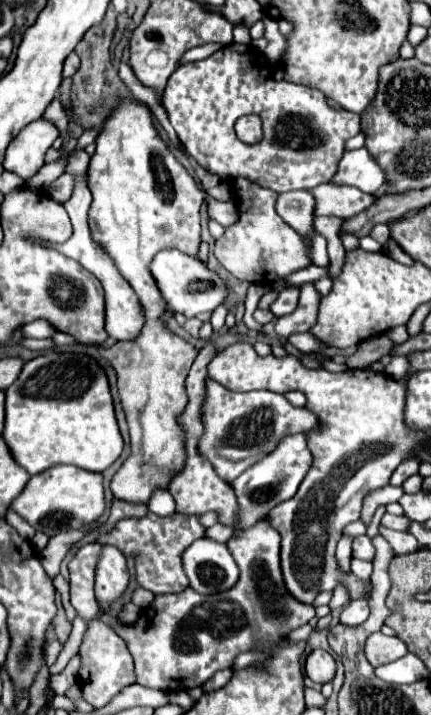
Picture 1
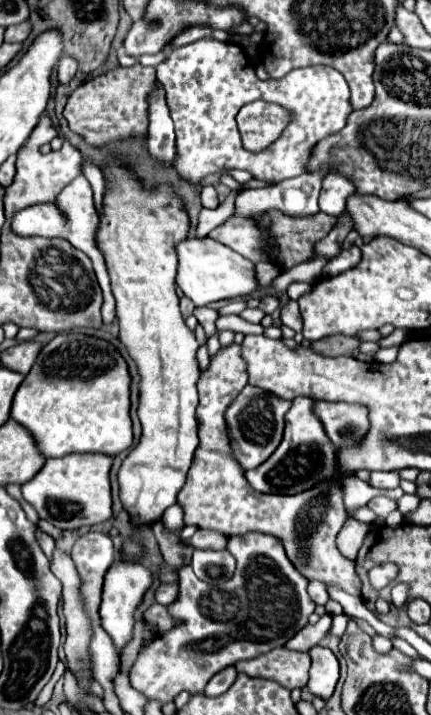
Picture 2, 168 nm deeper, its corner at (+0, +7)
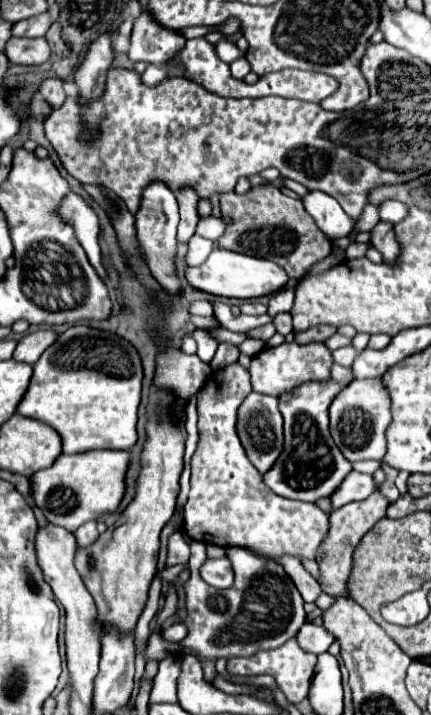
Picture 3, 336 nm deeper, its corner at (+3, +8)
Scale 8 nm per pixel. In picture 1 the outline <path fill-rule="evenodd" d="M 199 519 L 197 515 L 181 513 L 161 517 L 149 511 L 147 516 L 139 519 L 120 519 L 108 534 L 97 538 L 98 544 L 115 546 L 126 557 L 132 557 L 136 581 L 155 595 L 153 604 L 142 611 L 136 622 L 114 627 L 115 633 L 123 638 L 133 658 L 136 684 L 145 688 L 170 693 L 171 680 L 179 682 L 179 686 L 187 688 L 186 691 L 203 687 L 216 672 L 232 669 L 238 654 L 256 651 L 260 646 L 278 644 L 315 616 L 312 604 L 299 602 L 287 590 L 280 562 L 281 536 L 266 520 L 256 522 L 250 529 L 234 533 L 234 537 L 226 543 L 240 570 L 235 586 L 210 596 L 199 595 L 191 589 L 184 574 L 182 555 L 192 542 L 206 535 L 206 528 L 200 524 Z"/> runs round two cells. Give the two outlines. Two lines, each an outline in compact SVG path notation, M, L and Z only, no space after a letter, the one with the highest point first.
M151 513L142 518L126 518L120 519L115 527L112 527L108 534L102 534L97 538L97 543L102 545L115 546L126 557L132 557L135 562L136 581L142 588L152 592L153 595L160 594L175 594L183 592L189 587L189 581L184 574L182 555L187 547L191 546L199 538L206 535L206 528L200 524L200 518L197 515L185 515L181 513L174 513L172 516L161 517L157 514Z
M266 520L234 533L226 545L240 570L239 579L230 590L208 596L199 595L187 587L183 592L155 595L153 604L142 611L136 622L114 627L133 658L136 684L166 693L172 692L171 680L179 682L179 686L187 688L186 691L203 687L216 672L232 669L238 654L256 651L260 646L278 644L315 616L312 604L299 602L287 590L280 562L281 536Z

